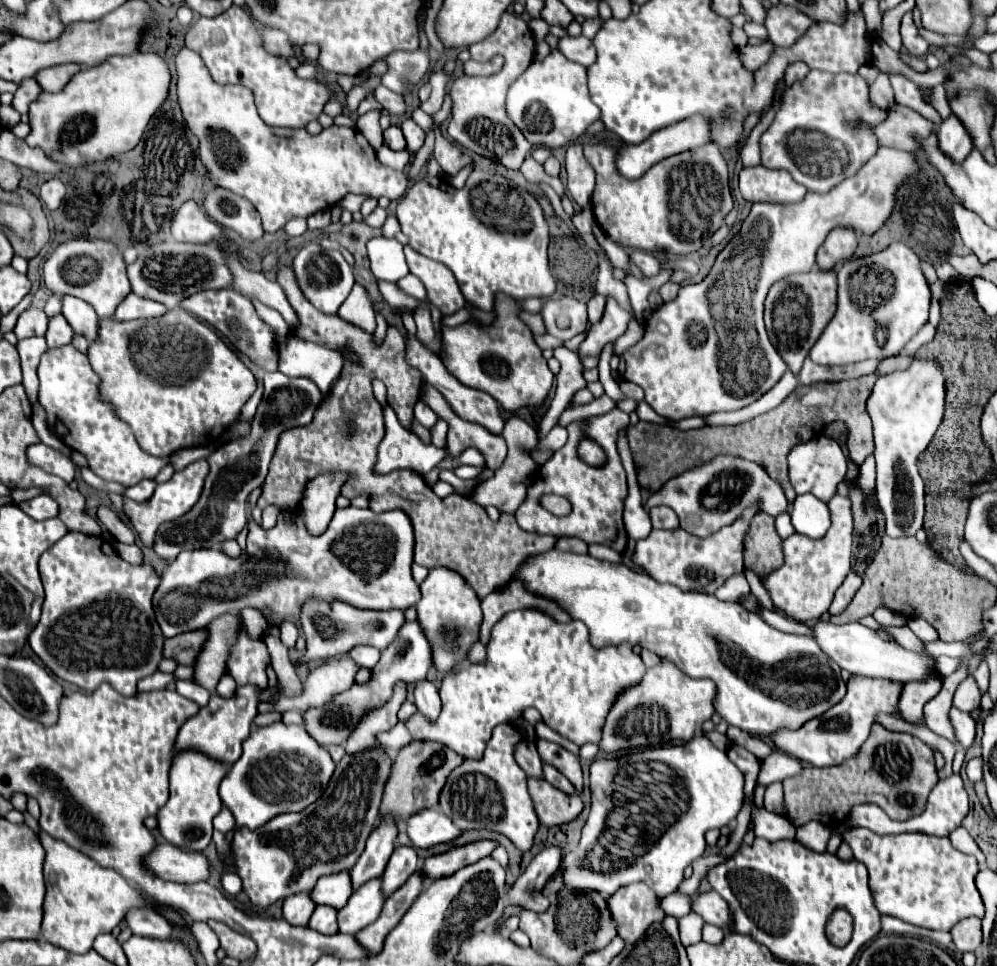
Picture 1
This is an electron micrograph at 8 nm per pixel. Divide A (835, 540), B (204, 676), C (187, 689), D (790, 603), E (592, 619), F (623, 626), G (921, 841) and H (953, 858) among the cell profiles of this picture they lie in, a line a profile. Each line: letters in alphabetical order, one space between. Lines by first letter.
A D
B
C
E F
G H

